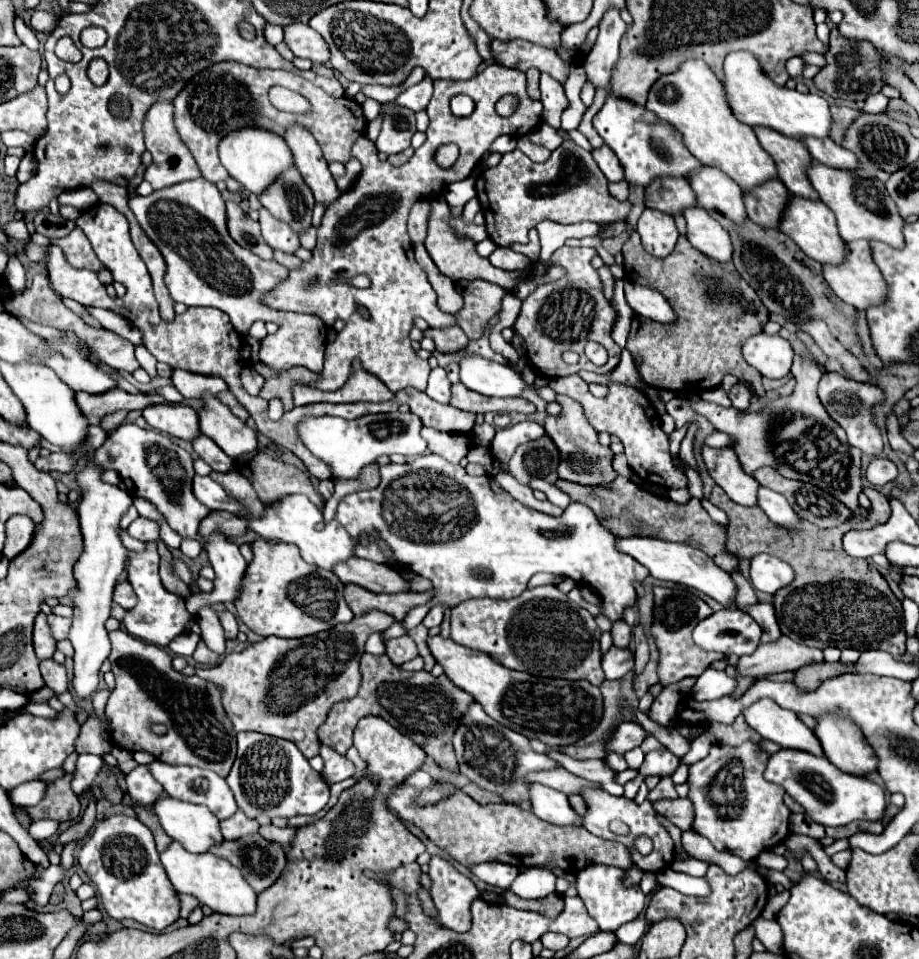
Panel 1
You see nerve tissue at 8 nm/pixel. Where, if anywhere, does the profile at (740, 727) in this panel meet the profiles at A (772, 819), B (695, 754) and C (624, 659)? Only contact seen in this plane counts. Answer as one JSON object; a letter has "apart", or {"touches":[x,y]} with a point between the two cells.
{"A":{"touches":[738,744]},"B":{"touches":[711,734]},"C":"apart"}

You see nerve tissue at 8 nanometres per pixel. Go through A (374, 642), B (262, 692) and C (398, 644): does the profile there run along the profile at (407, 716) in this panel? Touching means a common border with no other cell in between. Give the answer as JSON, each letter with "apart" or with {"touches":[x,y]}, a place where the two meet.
{"A":{"touches":[374,654]},"B":{"touches":[342,700]},"C":{"touches":[391,660]}}

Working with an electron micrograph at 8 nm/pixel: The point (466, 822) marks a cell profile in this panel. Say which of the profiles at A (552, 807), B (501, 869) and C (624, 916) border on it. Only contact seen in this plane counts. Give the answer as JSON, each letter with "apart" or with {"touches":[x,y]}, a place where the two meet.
{"A":{"touches":[554,822]},"B":{"touches":[493,860]},"C":{"touches":[600,863]}}

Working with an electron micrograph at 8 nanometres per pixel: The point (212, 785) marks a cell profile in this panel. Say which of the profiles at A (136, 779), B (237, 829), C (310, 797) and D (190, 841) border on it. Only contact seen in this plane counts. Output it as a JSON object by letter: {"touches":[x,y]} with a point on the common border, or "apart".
{"A":{"touches":[156,778]},"B":{"touches":[230,816]},"C":{"touches":[231,792]},"D":{"touches":[196,803]}}

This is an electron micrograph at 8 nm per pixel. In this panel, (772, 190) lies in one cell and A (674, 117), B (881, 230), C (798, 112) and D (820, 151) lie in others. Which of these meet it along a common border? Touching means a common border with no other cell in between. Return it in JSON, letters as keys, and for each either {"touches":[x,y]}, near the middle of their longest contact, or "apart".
{"A":{"touches":[760,184]},"B":"apart","C":"apart","D":"apart"}

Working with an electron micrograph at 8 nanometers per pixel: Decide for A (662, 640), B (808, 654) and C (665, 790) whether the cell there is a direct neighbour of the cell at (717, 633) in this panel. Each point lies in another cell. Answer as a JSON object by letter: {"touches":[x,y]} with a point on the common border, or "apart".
{"A":{"touches":[700,646]},"B":{"touches":[751,653]},"C":"apart"}

